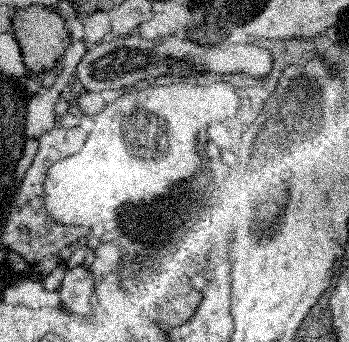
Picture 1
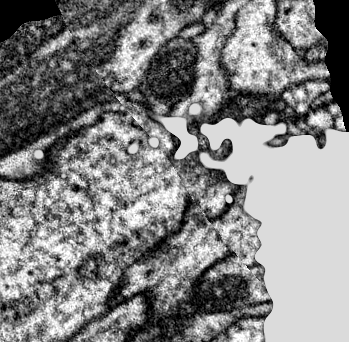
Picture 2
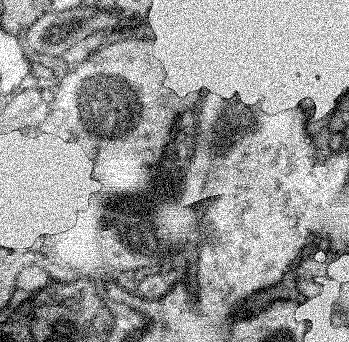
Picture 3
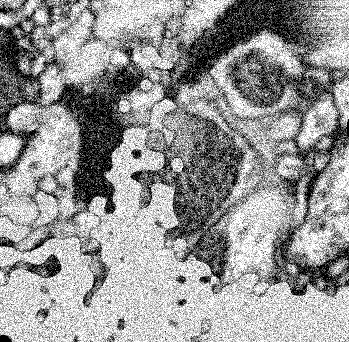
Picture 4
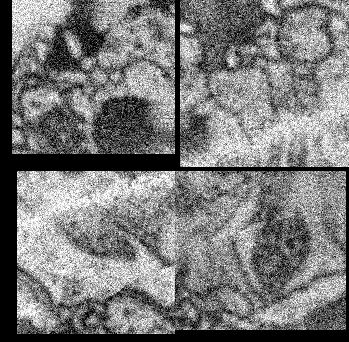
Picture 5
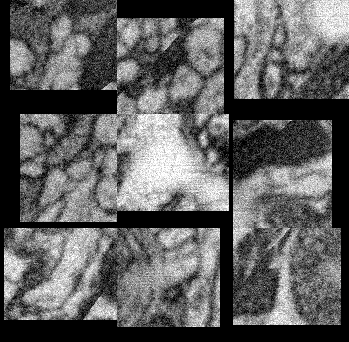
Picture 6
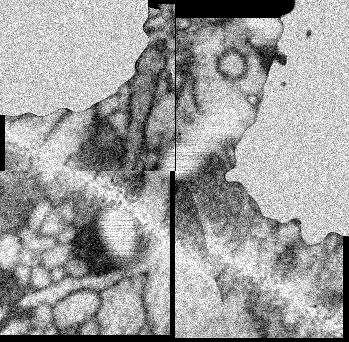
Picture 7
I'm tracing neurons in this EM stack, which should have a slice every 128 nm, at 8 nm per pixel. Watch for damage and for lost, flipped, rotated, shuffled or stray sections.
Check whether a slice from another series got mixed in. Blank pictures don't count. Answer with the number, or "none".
2

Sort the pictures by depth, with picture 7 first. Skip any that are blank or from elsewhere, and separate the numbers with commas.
7, 6, 4, 5, 1, 3

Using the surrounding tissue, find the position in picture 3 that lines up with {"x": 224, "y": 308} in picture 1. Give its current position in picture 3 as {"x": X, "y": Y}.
{"x": 188, "y": 290}

